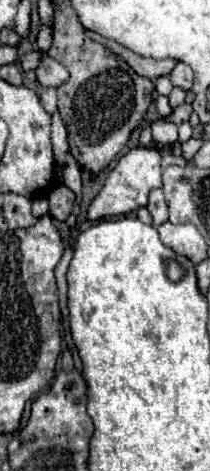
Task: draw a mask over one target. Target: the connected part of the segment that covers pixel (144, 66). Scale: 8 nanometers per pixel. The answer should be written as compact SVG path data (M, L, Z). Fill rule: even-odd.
M86 30L86 34L88 34L92 40L104 44L106 48L110 48L116 56L122 56L138 76L146 76L146 78L150 78L150 80L156 80L156 78L160 78L160 76L168 76L168 74L172 72L174 64L176 64L174 58L154 60L154 58L138 56L138 54L134 54L132 50L124 48L122 44L118 44L118 42L114 42L114 40L108 40L108 38L104 38L104 36L96 34L96 32L90 32L90 30Z

